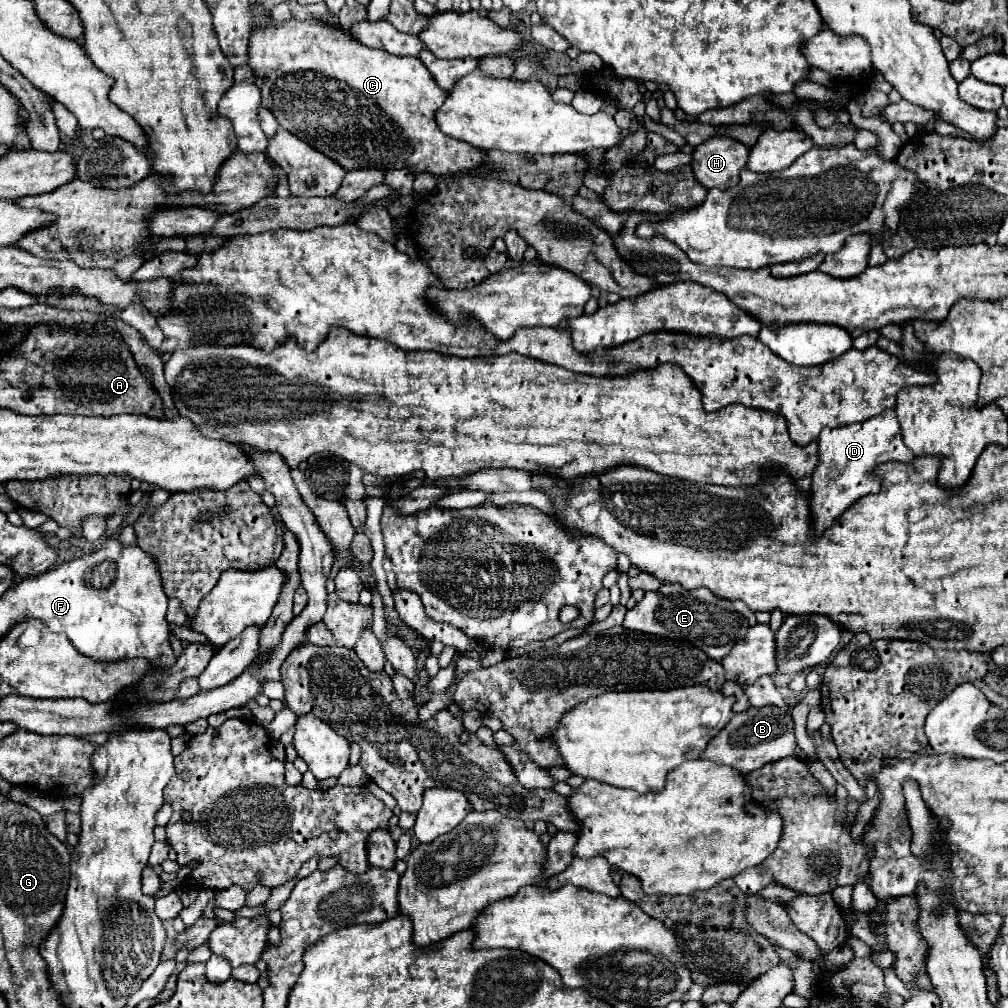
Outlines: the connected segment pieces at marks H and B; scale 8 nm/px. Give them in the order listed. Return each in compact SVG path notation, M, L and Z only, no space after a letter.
M710 137L692 153L692 171L706 189L728 189L738 183L750 149L732 137Z
M764 705L764 707L750 707L744 713L734 713L730 723L708 743L702 757L734 767L740 773L748 775L750 771L760 769L766 763L792 757L794 751L796 751L796 737L794 737L792 715L788 711L780 711L780 707L776 705Z

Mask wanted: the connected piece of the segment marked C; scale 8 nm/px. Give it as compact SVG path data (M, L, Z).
M256 13L256 25L250 31L248 67L262 91L262 105L272 111L280 127L288 129L320 153L332 157L348 171L362 167L410 167L416 173L430 171L434 175L452 175L462 169L476 169L486 159L484 153L480 153L482 149L452 139L438 129L434 111L444 103L446 91L436 85L420 59L396 57L388 51L370 49L352 39L344 29L326 21L316 21L314 17L296 21L290 17L282 25L276 25L270 13Z

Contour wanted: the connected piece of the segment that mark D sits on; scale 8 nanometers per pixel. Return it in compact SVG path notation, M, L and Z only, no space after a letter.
M884 411L878 417L872 417L864 423L852 423L848 427L824 429L818 437L820 461L812 473L810 487L810 515L812 529L822 533L830 527L852 503L868 493L878 493L882 479L875 476L874 469L886 461L912 461L914 453L902 443L900 425L894 411Z

